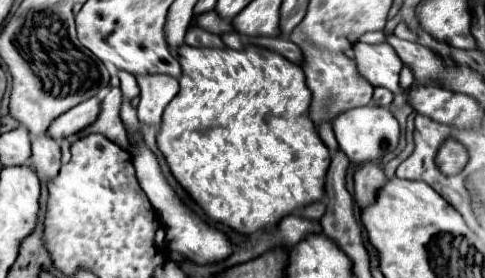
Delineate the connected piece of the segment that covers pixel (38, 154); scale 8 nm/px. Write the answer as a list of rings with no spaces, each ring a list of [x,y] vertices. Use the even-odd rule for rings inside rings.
[[[48,136],[32,140],[32,156],[28,164],[32,164],[42,182],[52,180],[60,170],[60,146]]]

